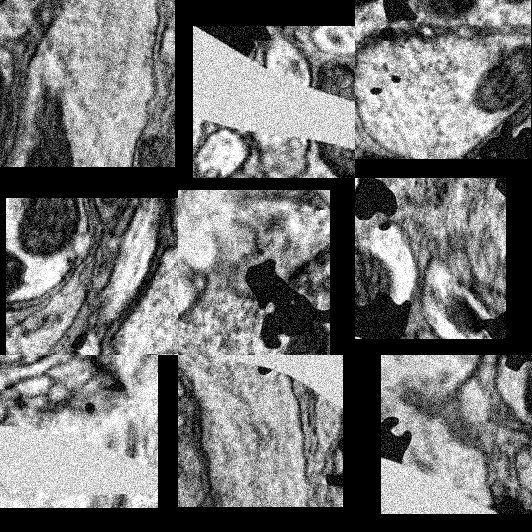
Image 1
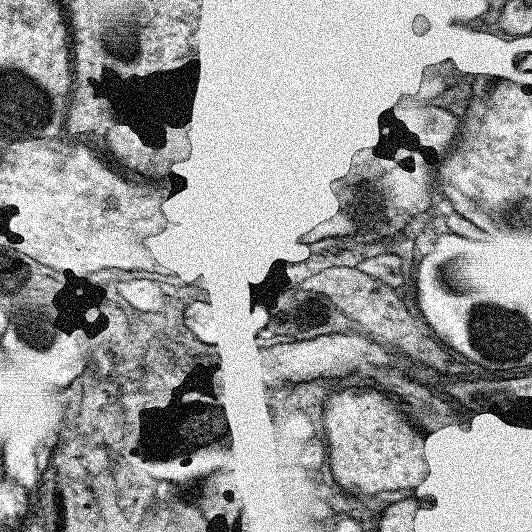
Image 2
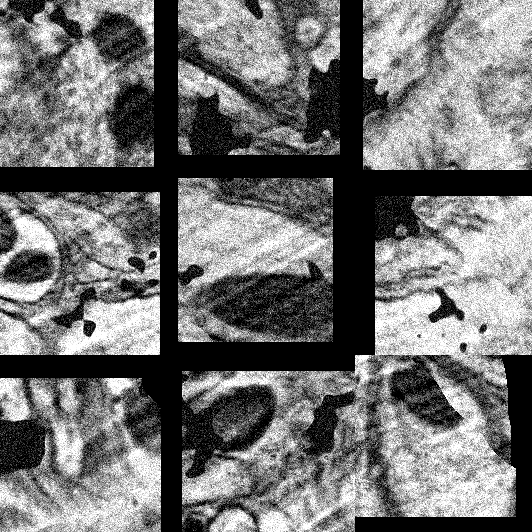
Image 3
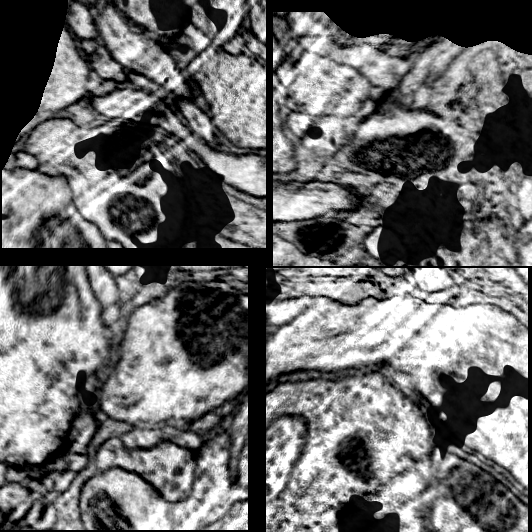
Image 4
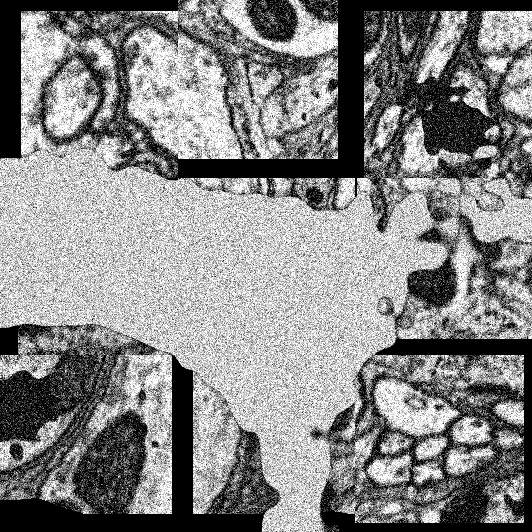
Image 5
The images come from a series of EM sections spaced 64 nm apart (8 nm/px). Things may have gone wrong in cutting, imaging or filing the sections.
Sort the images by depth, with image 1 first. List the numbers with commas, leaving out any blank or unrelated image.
1, 3, 5, 2, 4

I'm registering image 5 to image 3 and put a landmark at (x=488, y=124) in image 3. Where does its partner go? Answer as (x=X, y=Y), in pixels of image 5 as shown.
(x=30, y=73)

